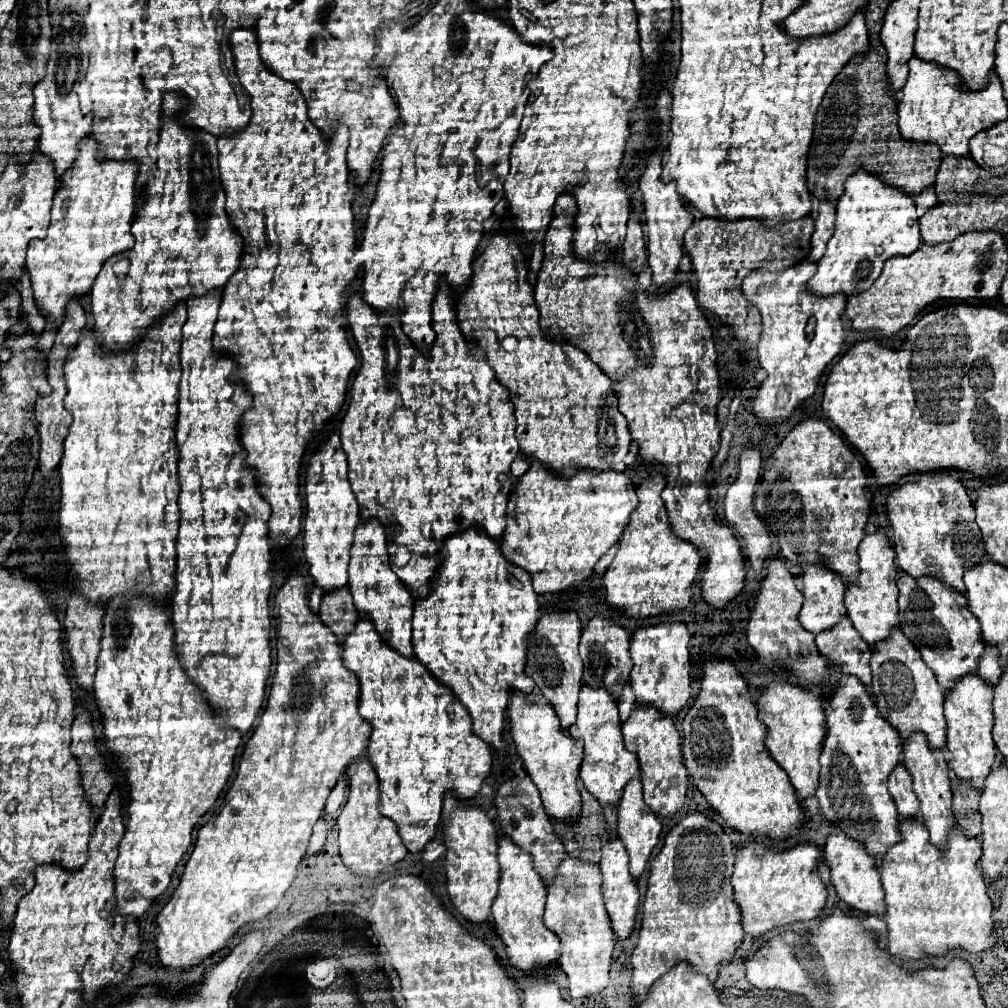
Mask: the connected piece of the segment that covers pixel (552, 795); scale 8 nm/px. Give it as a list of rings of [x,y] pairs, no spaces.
[[[520,691],[510,693],[508,701],[510,733],[516,741],[516,749],[524,761],[526,773],[532,777],[540,791],[546,813],[558,821],[574,821],[580,815],[580,793],[576,789],[578,771],[582,763],[582,743],[572,739],[558,721],[552,705],[542,701],[528,701]]]

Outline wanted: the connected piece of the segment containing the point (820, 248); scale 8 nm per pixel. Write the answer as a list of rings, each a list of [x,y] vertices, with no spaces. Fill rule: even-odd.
[[[824,199],[818,205],[816,227],[814,227],[814,233],[812,233],[810,261],[818,261],[826,251],[826,243],[832,237],[832,229],[834,229],[834,207],[836,207],[836,203],[832,203],[830,199]]]

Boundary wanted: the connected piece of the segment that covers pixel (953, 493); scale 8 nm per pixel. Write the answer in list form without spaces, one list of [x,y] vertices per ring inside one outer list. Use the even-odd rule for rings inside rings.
[[[926,473],[920,481],[916,483],[906,483],[906,485],[898,485],[894,487],[888,497],[886,497],[886,509],[888,509],[888,519],[890,525],[894,529],[894,551],[896,551],[896,563],[900,569],[904,569],[908,575],[912,577],[920,577],[920,575],[936,575],[940,577],[944,583],[952,585],[958,591],[964,591],[964,565],[972,565],[978,563],[986,551],[984,541],[982,541],[982,533],[974,521],[976,513],[974,513],[974,505],[962,485],[962,481],[954,479],[950,473]]]

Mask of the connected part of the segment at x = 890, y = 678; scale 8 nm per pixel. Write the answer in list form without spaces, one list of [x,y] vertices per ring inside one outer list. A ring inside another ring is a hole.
[[[900,627],[892,631],[892,639],[888,639],[888,643],[880,643],[880,647],[872,651],[870,669],[870,691],[884,719],[888,719],[900,731],[902,739],[908,739],[912,731],[922,731],[926,733],[928,743],[934,749],[940,749],[946,743],[946,719],[942,715],[944,689],[940,687],[936,675],[920,659],[920,651],[912,647],[912,643],[906,639]]]

